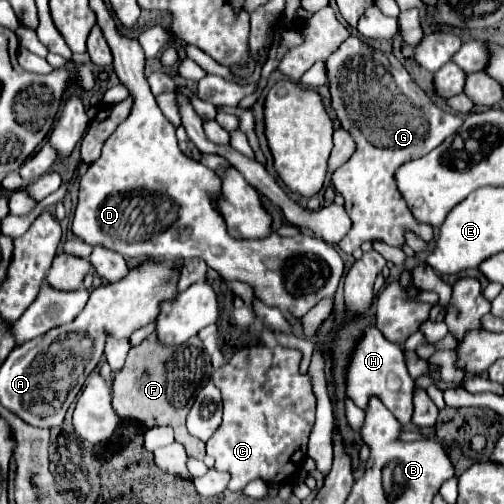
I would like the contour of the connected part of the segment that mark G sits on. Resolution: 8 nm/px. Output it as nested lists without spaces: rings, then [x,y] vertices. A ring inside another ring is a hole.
[[[351,35],[345,43],[341,43],[339,51],[335,51],[335,55],[329,55],[325,59],[325,71],[327,71],[329,93],[331,93],[331,109],[337,117],[337,121],[341,123],[341,127],[355,139],[355,145],[357,145],[355,155],[351,155],[351,159],[343,167],[333,171],[333,175],[331,175],[335,189],[345,199],[347,215],[353,221],[351,231],[339,241],[339,249],[343,253],[351,255],[355,249],[361,247],[363,241],[371,241],[371,239],[383,239],[387,245],[401,247],[405,243],[403,229],[411,229],[423,241],[431,241],[433,239],[433,227],[415,223],[411,211],[407,209],[403,197],[399,195],[399,191],[395,187],[393,173],[395,173],[395,167],[399,167],[401,163],[405,163],[409,159],[417,159],[417,157],[425,155],[427,151],[431,151],[433,147],[441,145],[453,131],[457,131],[463,125],[463,119],[459,115],[441,111],[419,89],[419,85],[409,77],[407,69],[399,63],[399,59],[395,55],[381,53],[379,49],[367,45],[359,37]]]

